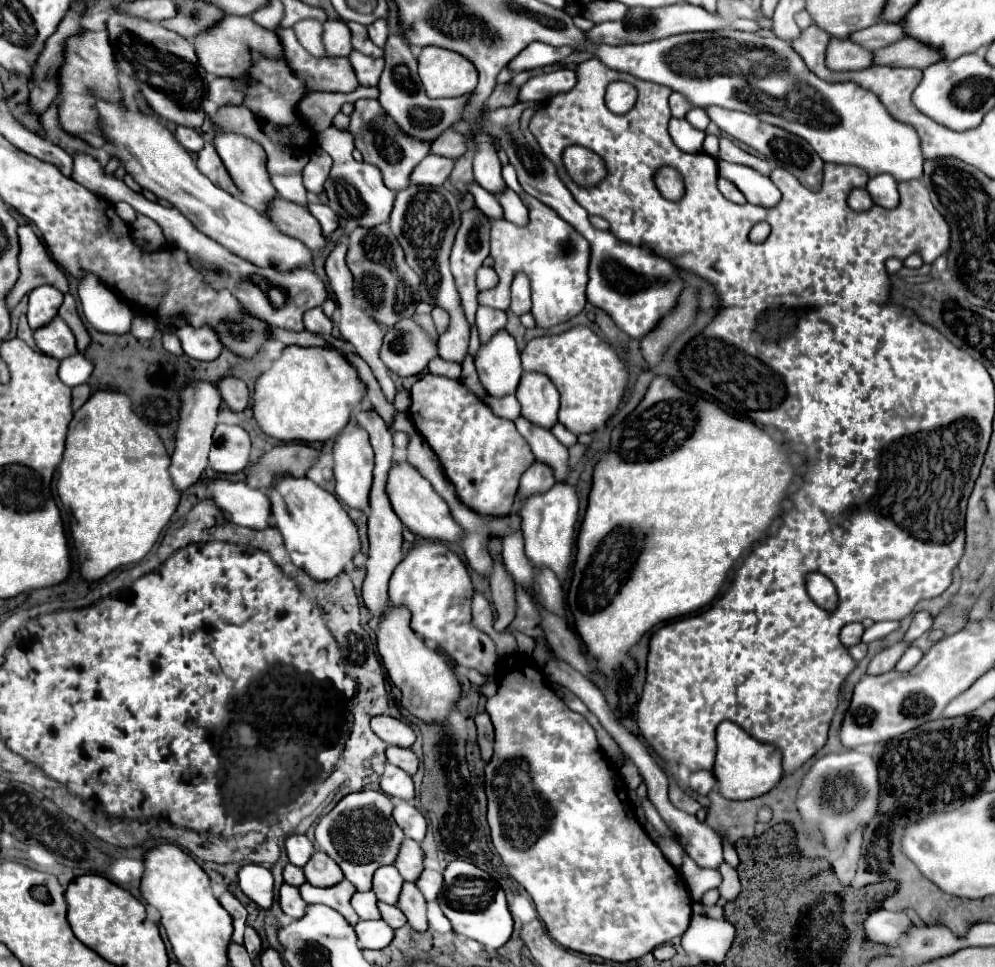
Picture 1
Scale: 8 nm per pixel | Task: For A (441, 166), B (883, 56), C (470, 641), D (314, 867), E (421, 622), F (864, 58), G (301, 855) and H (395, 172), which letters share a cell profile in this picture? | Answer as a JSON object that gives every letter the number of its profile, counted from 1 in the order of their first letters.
{"A":1,"B":2,"C":3,"D":4,"E":3,"F":5,"G":6,"H":7}

